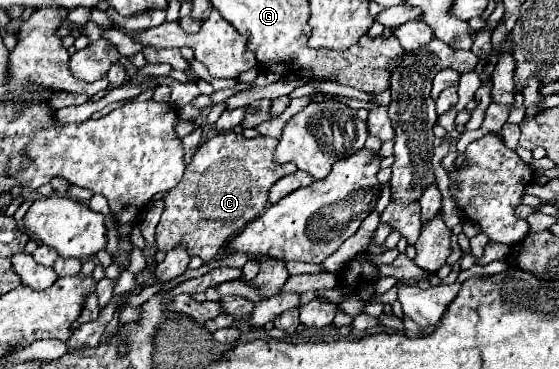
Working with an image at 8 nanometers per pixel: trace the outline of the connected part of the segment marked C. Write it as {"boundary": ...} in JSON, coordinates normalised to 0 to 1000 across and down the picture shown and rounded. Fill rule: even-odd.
{"boundary":[[[395,360],[377,371],[370,388],[363,388],[349,420],[345,436],[331,453],[331,474],[320,491],[317,507],[309,507],[295,528],[295,572],[288,583],[288,599],[281,610],[281,675],[284,680],[306,680],[317,664],[331,664],[335,686],[345,696],[360,696],[363,713],[374,713],[392,675],[406,659],[406,648],[420,642],[442,604],[460,593],[474,561],[478,561],[478,523],[492,491],[499,491],[510,474],[528,469],[528,447],[492,447],[488,442],[488,415],[492,415],[496,377],[485,371],[456,371],[456,377],[438,377],[428,360]]]}

